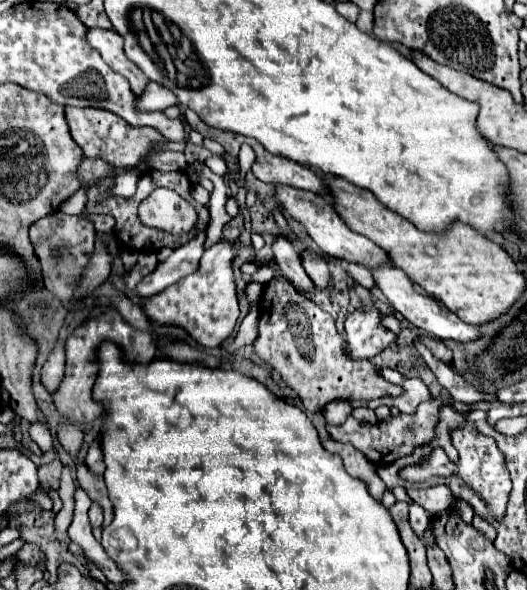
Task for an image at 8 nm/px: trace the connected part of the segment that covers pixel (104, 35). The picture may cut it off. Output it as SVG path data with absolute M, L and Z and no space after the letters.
M93 28L87 32L87 42L99 50L101 58L121 76L125 76L131 84L131 90L137 94L141 94L141 90L145 90L145 86L149 84L149 78L141 72L141 68L137 64L133 64L125 52L123 52L123 38L115 32L115 30L101 30L101 28Z

